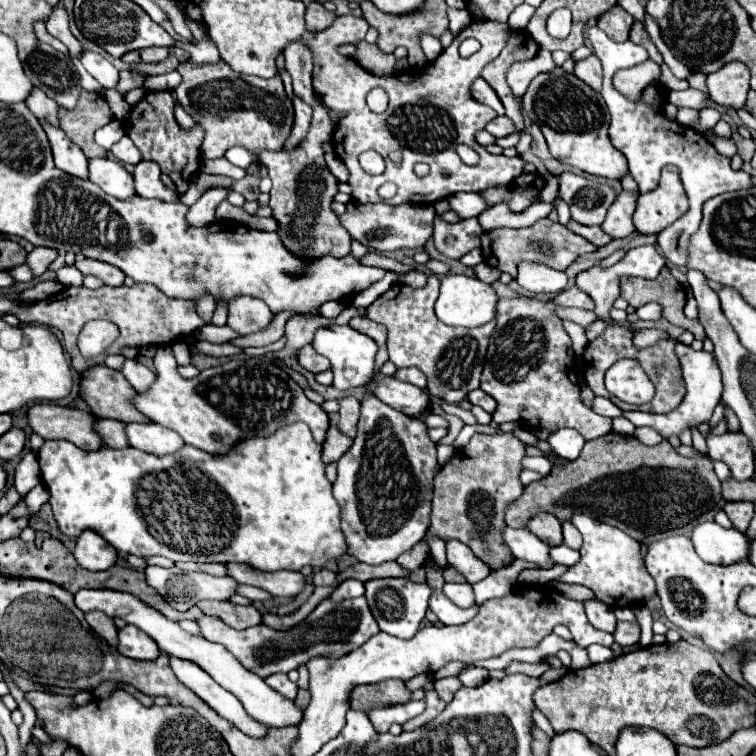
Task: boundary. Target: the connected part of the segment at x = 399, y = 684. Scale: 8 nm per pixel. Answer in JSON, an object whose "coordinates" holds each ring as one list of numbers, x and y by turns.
{"coordinates":[[384,680,378,684,364,684,352,690,352,710,368,714,374,708,388,708,412,700,412,692,402,680]]}

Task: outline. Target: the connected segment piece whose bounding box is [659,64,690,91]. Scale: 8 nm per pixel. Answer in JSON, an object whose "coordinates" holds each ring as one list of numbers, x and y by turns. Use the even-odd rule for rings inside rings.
{"coordinates":[[666,64,661,65,661,76,659,79,661,85,669,91,685,90,689,88,689,83,686,80,677,79]]}

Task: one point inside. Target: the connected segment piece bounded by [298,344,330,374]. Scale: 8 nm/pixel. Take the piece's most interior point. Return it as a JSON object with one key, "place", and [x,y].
{"place":[311,360]}

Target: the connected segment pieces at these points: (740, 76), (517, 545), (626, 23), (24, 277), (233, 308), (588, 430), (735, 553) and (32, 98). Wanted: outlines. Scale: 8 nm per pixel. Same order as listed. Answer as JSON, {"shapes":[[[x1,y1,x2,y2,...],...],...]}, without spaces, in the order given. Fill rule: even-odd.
{"shapes":[[[740,62,726,64,718,72,708,74,708,92,716,104,742,108,750,90,750,72]],[[506,528,504,530,504,542,510,546,514,556,520,560,538,564,540,568,552,568,556,564,548,554,548,544,544,544,538,536,534,536,526,528,524,530]],[[620,6,610,8,598,18,598,28,602,28,602,32,606,32,616,42,628,40,632,24,634,24,634,18]],[[26,262,24,264,20,264,20,266,16,266,16,268,12,268,12,270,8,270,10,272,10,276,16,280,16,282,30,282,34,276,32,276,32,270,28,270,28,266,26,266]],[[240,296,230,302,228,326,234,332,238,332,240,336,246,336,246,334,264,330,272,322,272,316,274,314,262,300,250,298,250,296]],[[572,286,550,300,538,298,500,298,496,328,490,338,480,388,496,400,494,422,520,422,528,428,560,430,574,428,586,440,606,436,612,420,586,408,580,400,578,376,574,372,574,350,562,320,554,314,560,306,580,306,594,310,594,300]],[[702,522,692,532,692,542,698,556,708,564,732,566,748,560,750,538,734,528,726,530,716,522]],[[40,88,32,90,32,94,26,100,26,106,38,120,48,122,48,124,58,124,56,122,58,120,58,104,52,98,48,98]]]}

